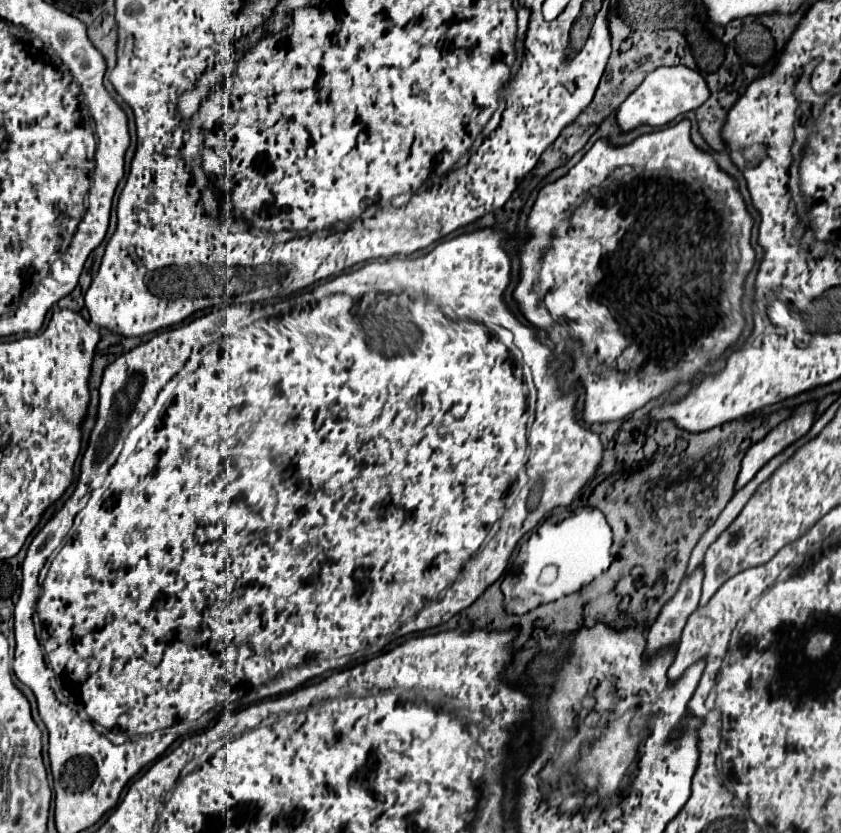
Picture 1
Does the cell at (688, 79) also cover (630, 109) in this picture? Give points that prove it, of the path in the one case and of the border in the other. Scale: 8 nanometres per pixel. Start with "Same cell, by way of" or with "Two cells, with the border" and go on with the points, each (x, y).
Same cell, by way of (681, 72), (638, 112)

